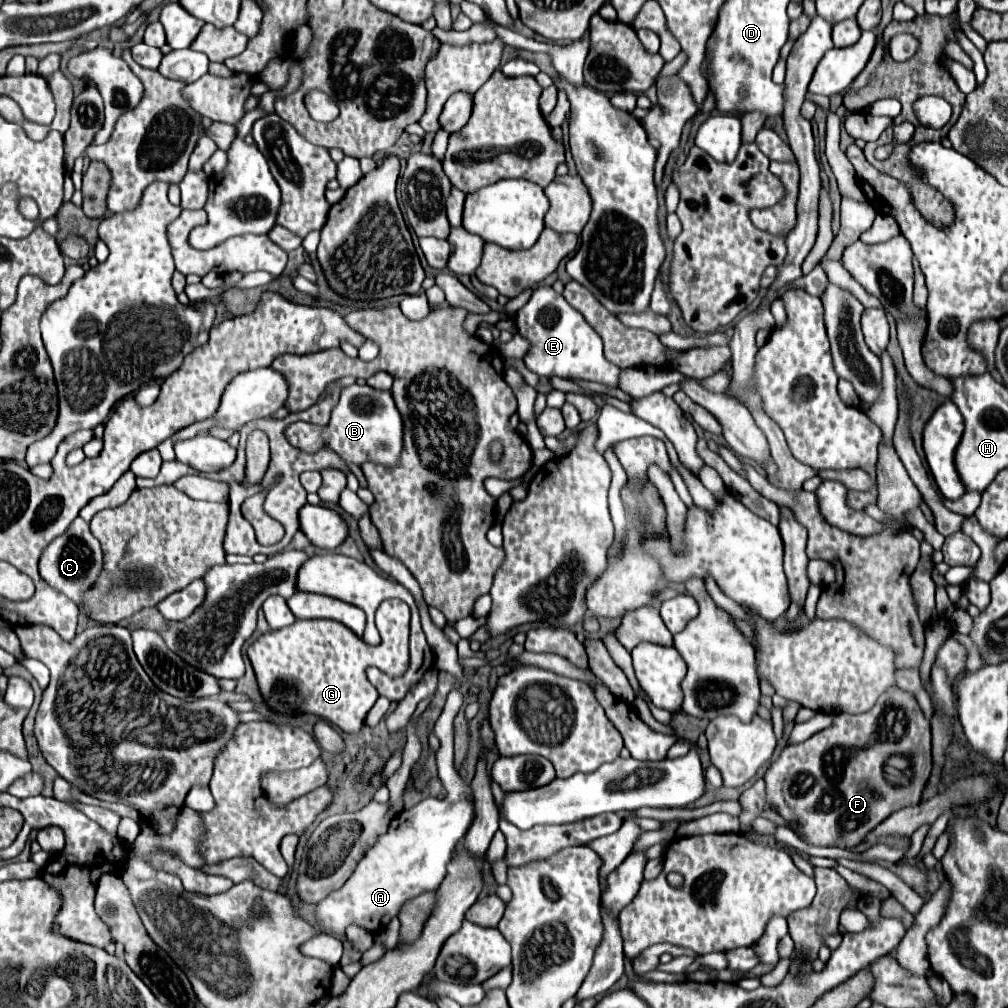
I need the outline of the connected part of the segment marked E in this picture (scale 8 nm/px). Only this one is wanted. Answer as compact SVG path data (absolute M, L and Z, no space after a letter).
M539 286L533 290L531 300L515 314L515 326L517 332L529 340L529 350L523 356L523 362L537 376L559 376L619 388L621 368L606 360L600 336L551 286Z

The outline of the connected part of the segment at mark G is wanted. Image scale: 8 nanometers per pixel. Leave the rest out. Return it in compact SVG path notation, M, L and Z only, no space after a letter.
M297 620L295 624L265 632L261 634L249 648L247 658L251 660L251 666L255 670L257 686L261 692L261 698L267 702L267 706L277 714L315 714L323 720L329 720L331 724L339 726L347 734L355 734L361 730L367 712L373 708L375 700L379 698L373 684L369 684L365 676L367 666L377 666L381 672L389 676L401 676L405 674L409 666L409 648L401 646L399 640L395 642L383 642L377 648L369 648L363 644L361 638L357 638L349 628L345 628L341 622L331 620Z

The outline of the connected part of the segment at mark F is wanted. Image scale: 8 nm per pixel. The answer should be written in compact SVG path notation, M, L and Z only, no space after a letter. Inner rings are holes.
M891 688L891 690L887 690L887 692L883 692L883 694L879 696L877 704L875 704L871 710L861 712L861 714L847 714L847 712L835 714L835 716L833 716L833 724L831 724L829 728L825 728L825 730L813 734L809 740L805 740L805 742L801 742L801 744L797 744L797 746L787 746L787 748L781 752L781 756L767 768L763 780L765 780L765 786L767 786L767 800L773 804L773 808L777 810L777 814L783 816L783 818L795 828L795 834L797 834L801 840L805 838L805 842L809 842L809 844L813 844L813 846L855 848L855 846L859 846L859 844L865 840L865 836L867 836L869 832L873 832L889 814L893 814L895 810L901 810L901 808L905 808L905 806L915 806L915 804L921 800L921 790L923 790L923 786L925 786L929 774L931 774L931 724L929 724L929 720L925 718L925 714L923 714L923 710L921 710L921 706L917 704L917 700L915 700L913 694L909 694L909 692L901 690L901 688ZM893 754L897 754L897 756L901 756L901 758L907 758L909 762L901 760L901 762L889 764L887 760L889 760Z

